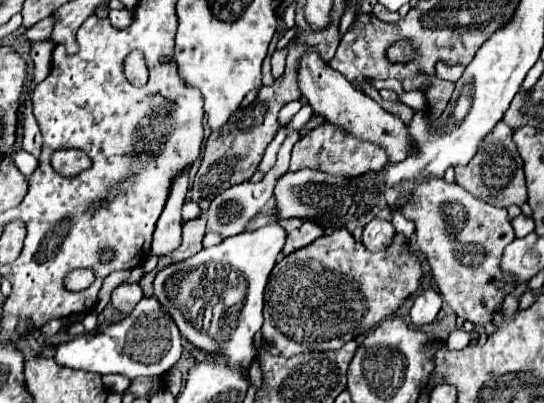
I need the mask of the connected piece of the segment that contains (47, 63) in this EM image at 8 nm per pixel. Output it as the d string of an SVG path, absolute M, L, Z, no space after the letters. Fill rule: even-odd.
M41 40L41 42L31 42L31 58L35 64L35 76L33 76L33 86L37 86L41 80L47 78L51 70L51 52L53 52L53 42L51 40Z

